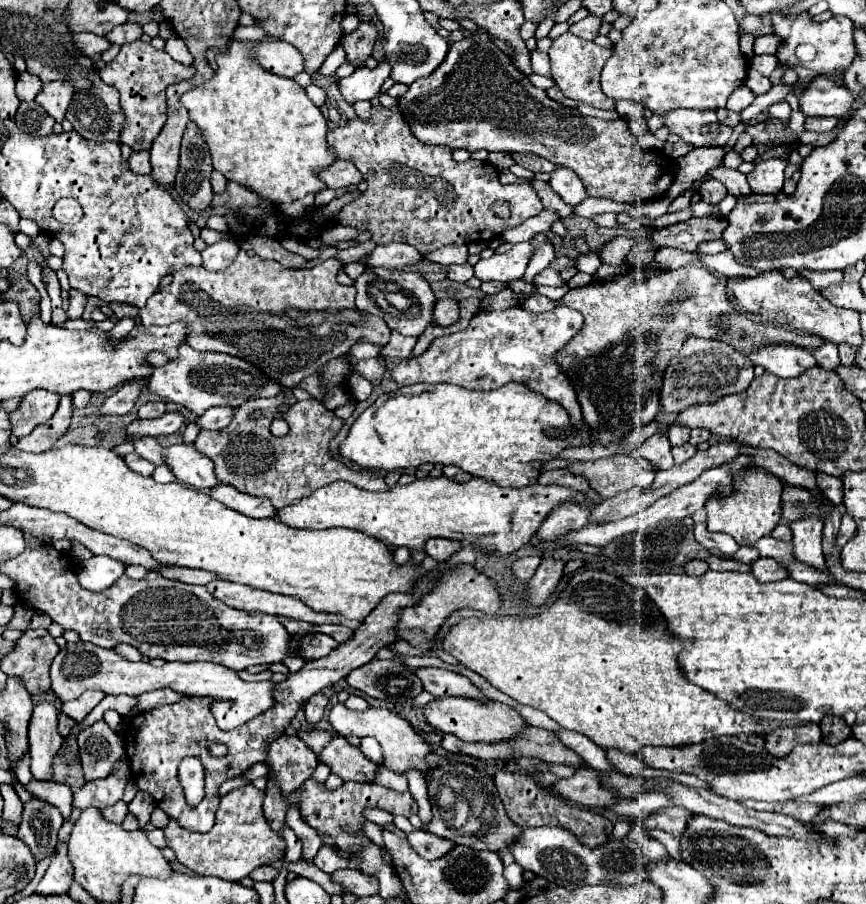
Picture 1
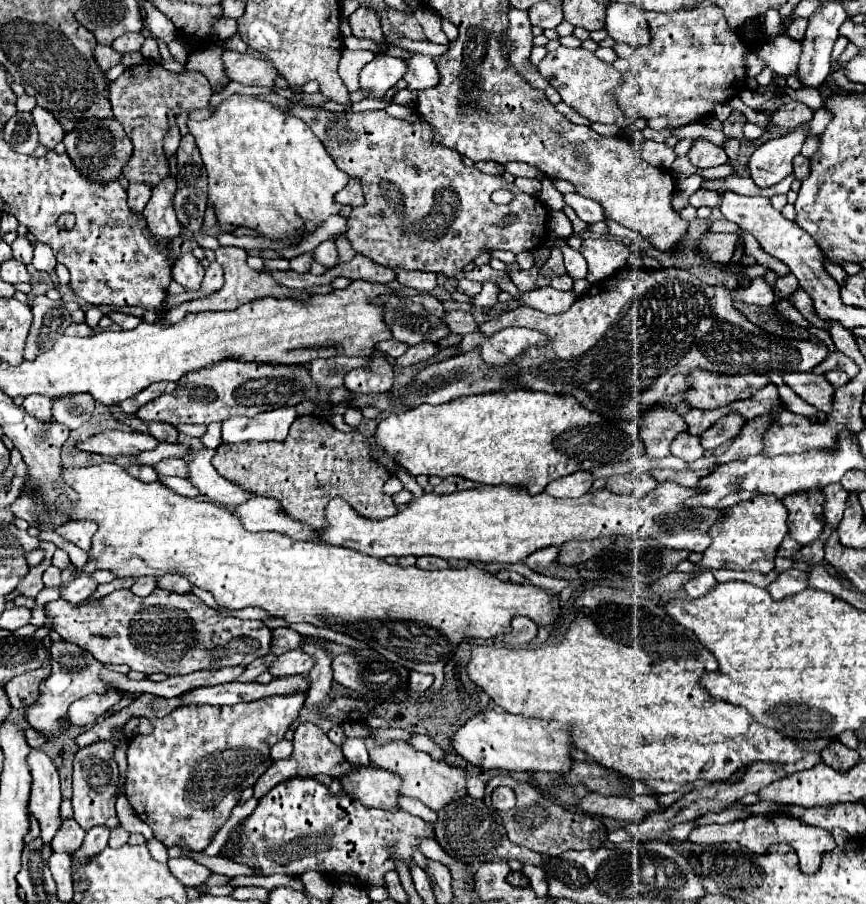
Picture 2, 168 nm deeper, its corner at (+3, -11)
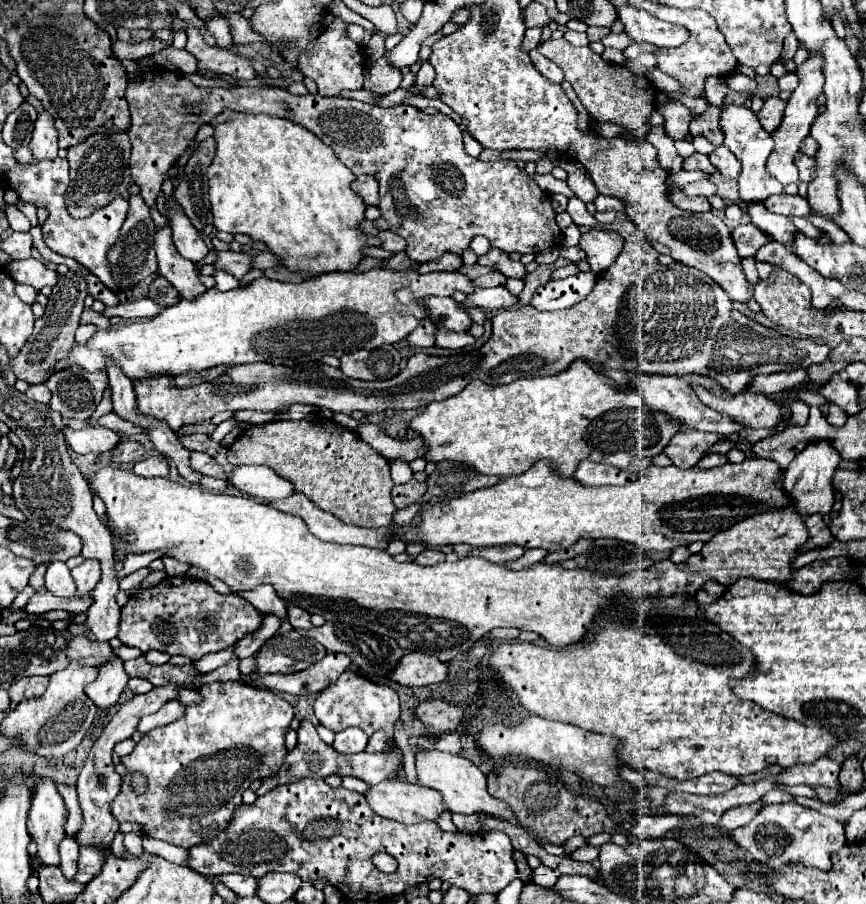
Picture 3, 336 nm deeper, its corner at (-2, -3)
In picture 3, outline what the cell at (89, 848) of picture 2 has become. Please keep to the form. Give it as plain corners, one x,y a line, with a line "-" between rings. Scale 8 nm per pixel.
81,846
79,850
78,883
90,883
96,875
100,875
100,867
106,863
106,857
110,855
110,847

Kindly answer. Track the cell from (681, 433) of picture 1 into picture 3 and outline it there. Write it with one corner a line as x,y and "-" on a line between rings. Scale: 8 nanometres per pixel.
686,429
676,433
670,443
666,445
666,455
672,459
672,463
680,469
690,469
694,467
702,453
714,445
720,439
720,435
714,433
704,433
704,431
694,431
694,429

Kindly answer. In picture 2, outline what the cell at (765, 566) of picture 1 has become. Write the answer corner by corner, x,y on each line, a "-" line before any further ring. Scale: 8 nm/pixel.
789,569
789,571
783,571
779,575
779,579
775,583
771,583
767,589
771,591
773,599
785,599
785,597
791,597
795,593
801,593
809,587
807,583
807,573
803,571
797,571
797,569

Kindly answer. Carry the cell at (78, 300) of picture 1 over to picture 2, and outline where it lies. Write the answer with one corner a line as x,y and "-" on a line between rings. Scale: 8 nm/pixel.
71,323
69,327
67,327
67,331
65,331
67,335
79,335
79,337
89,337
89,335
93,335
95,331
87,325
87,323

